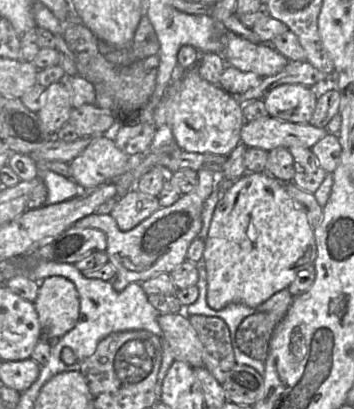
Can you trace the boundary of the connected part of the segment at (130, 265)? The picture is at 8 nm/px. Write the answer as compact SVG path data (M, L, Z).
M197 171L198 184L189 194L182 195L173 205L159 208L151 216L129 231L120 230L110 214L91 214L78 220L74 226L95 228L103 231L107 239L105 253L108 263L115 268L111 284L122 291L130 283L142 283L161 273L171 273L186 261L187 251L202 227L201 213L205 200L218 188L219 175L208 171Z

